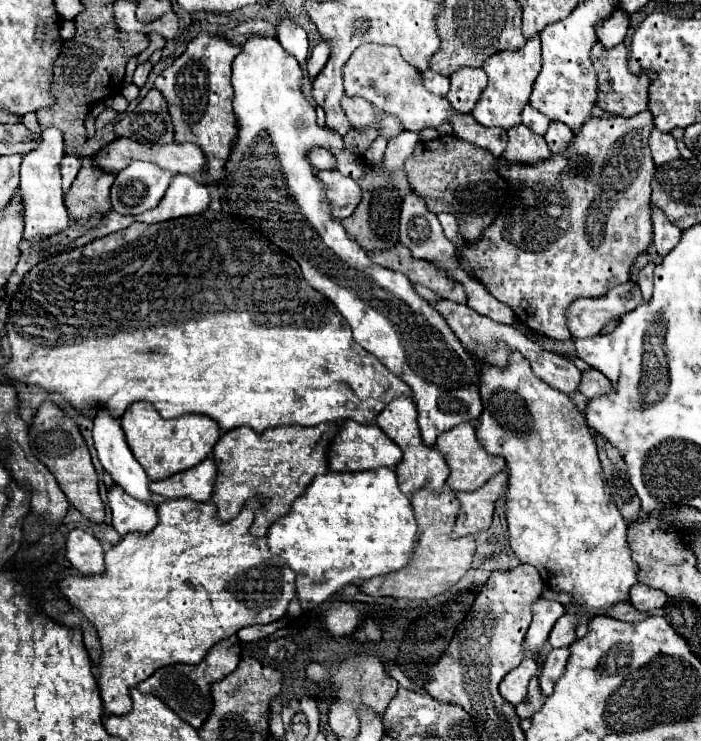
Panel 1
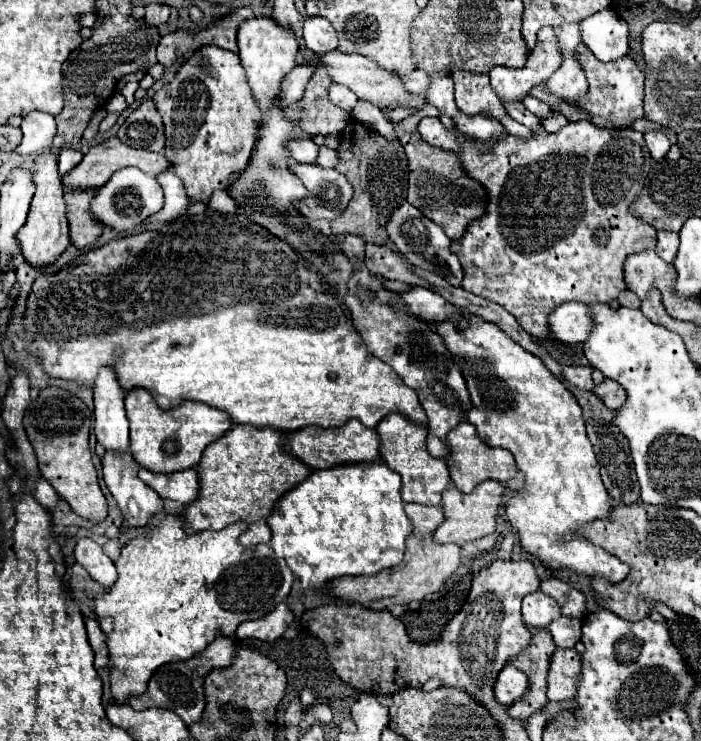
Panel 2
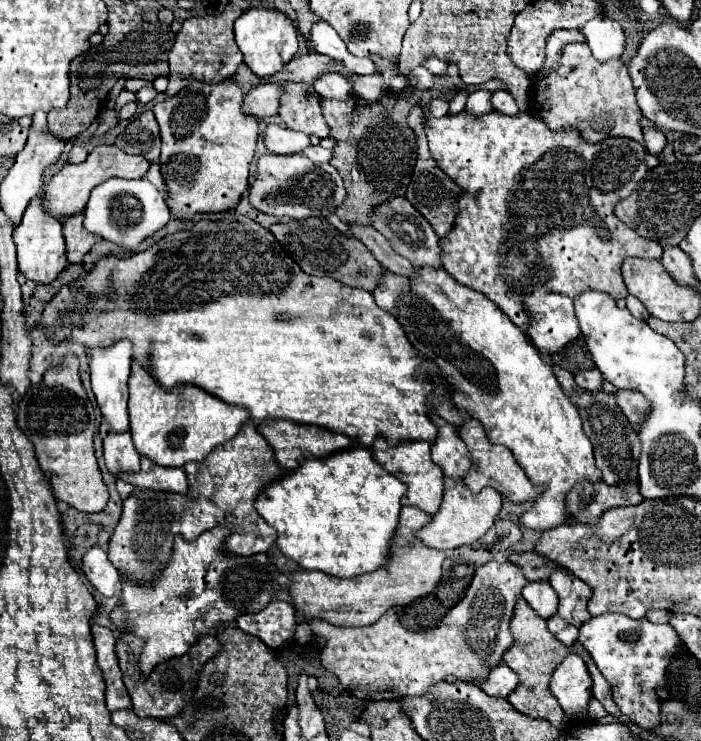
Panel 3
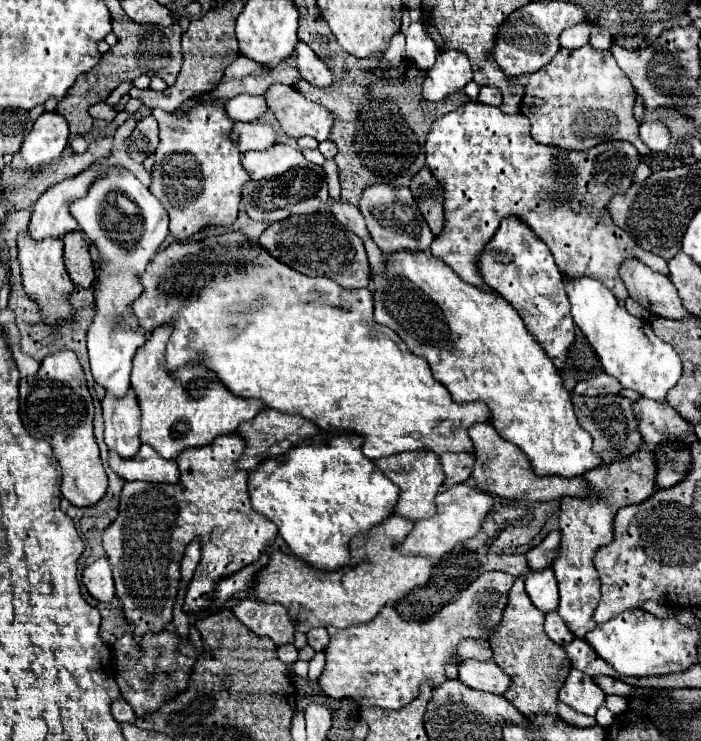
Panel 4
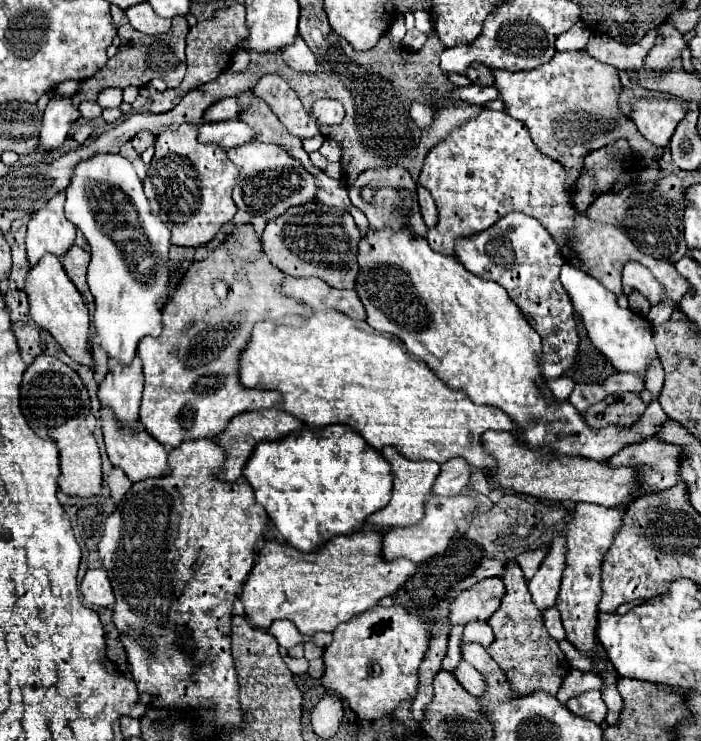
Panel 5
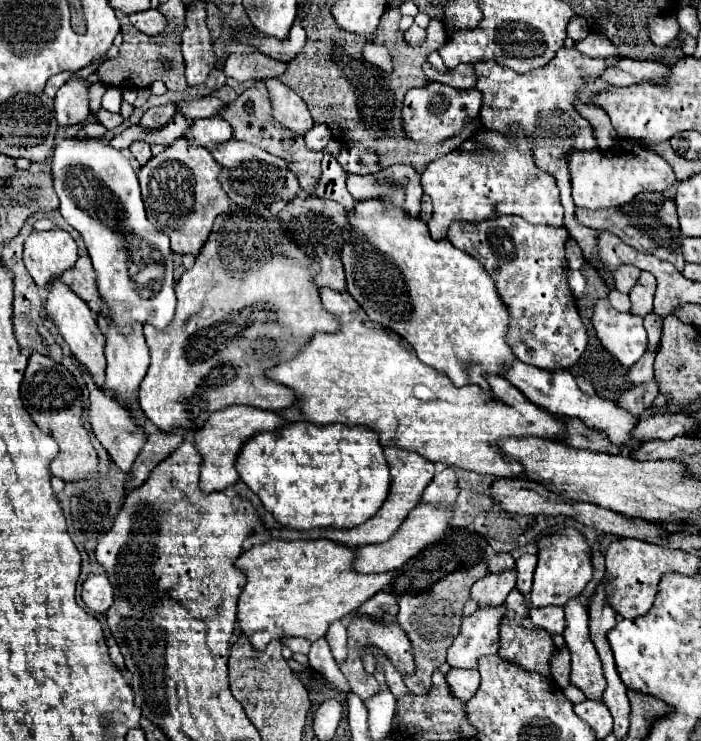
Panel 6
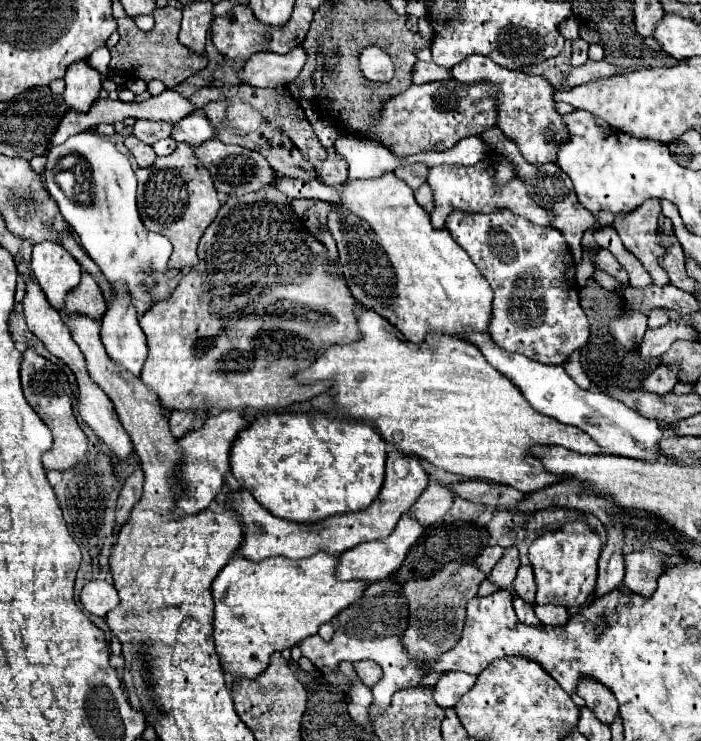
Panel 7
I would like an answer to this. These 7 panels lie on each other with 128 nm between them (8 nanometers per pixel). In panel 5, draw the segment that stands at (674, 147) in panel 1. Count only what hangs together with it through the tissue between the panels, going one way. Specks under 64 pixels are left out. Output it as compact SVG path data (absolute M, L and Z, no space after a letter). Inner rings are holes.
M634 100L630 118L648 142L664 148L684 114L682 106L674 100Z

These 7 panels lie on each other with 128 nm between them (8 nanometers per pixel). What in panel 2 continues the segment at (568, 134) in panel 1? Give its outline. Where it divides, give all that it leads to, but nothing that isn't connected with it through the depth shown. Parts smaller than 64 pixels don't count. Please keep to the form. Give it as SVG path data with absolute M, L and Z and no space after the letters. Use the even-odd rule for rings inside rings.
M554 112L552 116L548 116L544 122L542 122L542 126L544 126L544 130L546 132L558 132L560 128L564 128L568 124L568 118L566 116L562 116L560 112Z

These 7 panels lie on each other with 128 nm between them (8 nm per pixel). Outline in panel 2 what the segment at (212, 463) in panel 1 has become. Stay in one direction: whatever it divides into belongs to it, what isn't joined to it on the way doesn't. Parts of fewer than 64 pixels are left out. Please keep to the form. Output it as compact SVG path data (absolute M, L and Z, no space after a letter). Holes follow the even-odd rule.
M140 468L138 478L152 488L160 498L168 498L180 504L192 504L198 498L200 492L200 482L198 474L194 468L182 470L182 472L172 472L172 474L154 474L144 468Z

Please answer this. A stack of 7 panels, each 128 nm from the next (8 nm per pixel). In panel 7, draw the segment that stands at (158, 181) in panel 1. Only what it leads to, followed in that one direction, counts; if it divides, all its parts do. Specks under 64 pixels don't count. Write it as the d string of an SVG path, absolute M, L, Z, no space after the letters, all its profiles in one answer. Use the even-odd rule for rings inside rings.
M88 130L82 134L70 136L64 144L54 146L48 152L44 176L46 176L46 186L48 186L50 196L58 202L60 214L64 216L68 226L80 236L82 248L100 266L106 280L112 284L122 282L128 288L130 298L134 302L146 304L148 308L152 308L158 302L166 302L172 294L168 286L168 276L166 276L172 242L166 236L144 228L140 214L138 214L138 206L136 206L136 176L132 172L128 156L122 154L104 136L96 134L94 130Z

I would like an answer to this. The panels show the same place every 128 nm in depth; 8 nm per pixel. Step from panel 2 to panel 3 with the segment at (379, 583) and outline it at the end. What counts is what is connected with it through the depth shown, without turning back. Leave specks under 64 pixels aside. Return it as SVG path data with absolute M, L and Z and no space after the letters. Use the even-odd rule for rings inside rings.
M404 506L400 512L400 528L396 530L396 540L392 542L392 560L384 566L378 568L376 572L368 572L368 576L354 576L352 580L336 580L332 576L324 576L322 572L296 572L290 576L292 586L290 586L290 596L294 600L296 610L300 610L304 614L306 620L310 618L322 618L334 626L368 626L372 622L376 622L386 610L394 608L394 606L406 606L410 602L414 602L416 598L428 596L440 582L442 578L442 564L446 560L446 552L442 550L434 550L428 548L426 544L422 544L422 540L416 540L416 532L426 526L432 520L432 514L414 508L414 506Z

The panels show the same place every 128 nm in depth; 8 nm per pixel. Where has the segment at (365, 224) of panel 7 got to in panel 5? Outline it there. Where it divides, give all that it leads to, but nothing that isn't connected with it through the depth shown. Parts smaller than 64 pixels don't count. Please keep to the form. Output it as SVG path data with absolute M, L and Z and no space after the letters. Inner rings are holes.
M370 230L368 236L360 240L358 250L358 264L360 274L356 278L356 292L366 308L368 324L378 332L388 332L398 336L410 354L424 360L428 368L454 392L464 392L476 404L488 404L506 412L512 422L518 426L514 436L520 440L524 448L530 450L546 450L550 454L562 456L582 456L590 460L608 460L620 448L640 442L642 438L650 438L656 434L656 428L668 420L664 414L658 392L662 390L664 372L662 368L652 368L652 376L646 382L646 390L652 392L652 402L648 404L644 416L632 428L602 428L592 430L584 424L582 414L572 408L566 400L556 400L552 392L540 390L538 380L544 380L540 370L540 356L542 356L542 338L540 334L528 324L520 308L510 300L506 290L492 282L482 280L470 274L458 258L444 256L434 252L426 240L412 236L410 232L376 232Z

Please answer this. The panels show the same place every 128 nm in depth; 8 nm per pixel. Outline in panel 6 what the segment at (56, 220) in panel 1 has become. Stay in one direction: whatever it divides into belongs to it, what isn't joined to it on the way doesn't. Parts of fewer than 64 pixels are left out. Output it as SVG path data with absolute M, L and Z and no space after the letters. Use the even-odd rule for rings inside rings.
M52 278L48 284L48 298L44 302L44 314L46 314L46 320L50 320L58 328L58 334L62 336L64 344L68 346L72 356L78 360L78 364L82 364L92 374L96 386L102 388L102 382L104 382L104 336L98 330L94 312L88 308L88 304L78 294L74 294L68 286L64 286L62 280Z

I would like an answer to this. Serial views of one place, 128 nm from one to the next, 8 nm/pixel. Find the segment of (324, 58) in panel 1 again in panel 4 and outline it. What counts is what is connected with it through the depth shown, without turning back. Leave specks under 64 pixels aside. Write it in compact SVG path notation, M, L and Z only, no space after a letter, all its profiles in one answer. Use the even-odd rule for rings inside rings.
M242 94L228 100L228 116L236 122L256 122L260 116L268 112L268 104L264 96Z

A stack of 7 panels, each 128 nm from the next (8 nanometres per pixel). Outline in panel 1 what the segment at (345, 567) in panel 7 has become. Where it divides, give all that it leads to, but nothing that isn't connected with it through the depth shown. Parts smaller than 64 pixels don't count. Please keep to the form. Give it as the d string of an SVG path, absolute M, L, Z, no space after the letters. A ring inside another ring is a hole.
M504 470L492 476L482 488L474 492L456 492L462 506L452 536L474 536L486 530L492 524L494 502L500 498L506 486L508 486L508 474Z

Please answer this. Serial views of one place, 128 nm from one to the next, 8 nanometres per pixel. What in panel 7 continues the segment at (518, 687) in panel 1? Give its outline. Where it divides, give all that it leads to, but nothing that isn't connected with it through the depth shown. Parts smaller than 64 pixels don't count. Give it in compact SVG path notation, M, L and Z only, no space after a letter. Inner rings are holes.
M446 672L434 686L436 704L440 704L442 708L452 708L476 684L476 678L478 676L464 672Z

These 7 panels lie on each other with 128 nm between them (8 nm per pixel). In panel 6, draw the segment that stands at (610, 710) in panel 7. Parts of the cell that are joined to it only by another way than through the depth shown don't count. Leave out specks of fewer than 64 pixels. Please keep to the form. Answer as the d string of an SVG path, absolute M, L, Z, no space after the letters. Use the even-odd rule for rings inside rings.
M574 596L564 604L566 630L564 640L572 654L572 674L570 682L582 688L586 698L602 698L604 692L604 674L598 652L590 640L588 632L588 604L584 596Z

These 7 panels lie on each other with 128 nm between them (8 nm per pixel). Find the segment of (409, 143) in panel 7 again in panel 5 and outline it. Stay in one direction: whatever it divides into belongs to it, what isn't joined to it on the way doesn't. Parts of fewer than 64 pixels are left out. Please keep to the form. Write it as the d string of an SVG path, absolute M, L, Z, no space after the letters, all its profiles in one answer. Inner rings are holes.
M464 86L452 92L452 100L464 100L464 102L472 102L472 104L486 104L490 100L500 98L500 92L496 86ZM416 102L410 108L410 116L414 118L414 122L420 128L426 128L430 124L430 120L432 120L432 106L430 104L422 104L422 102Z

